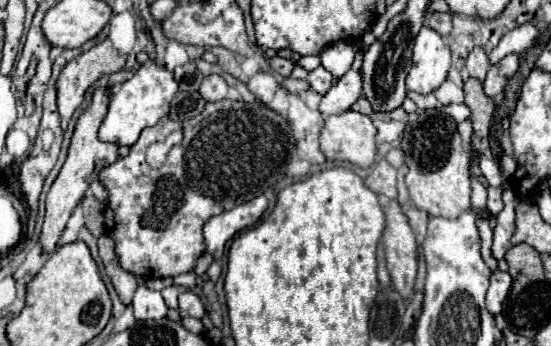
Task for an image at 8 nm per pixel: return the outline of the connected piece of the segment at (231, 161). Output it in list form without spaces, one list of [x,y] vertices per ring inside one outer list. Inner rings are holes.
[[[220,100],[206,104],[204,112],[196,118],[184,120],[176,124],[170,118],[160,120],[156,126],[146,128],[138,142],[130,148],[130,154],[126,158],[118,158],[112,166],[104,168],[100,172],[100,182],[106,186],[110,198],[106,206],[106,234],[114,238],[116,242],[116,256],[124,270],[132,272],[134,276],[154,276],[154,278],[174,278],[178,274],[186,274],[194,268],[196,260],[204,254],[206,242],[202,236],[202,228],[210,216],[218,216],[238,204],[244,204],[252,200],[254,196],[266,194],[276,186],[278,180],[286,176],[286,168],[292,160],[294,152],[294,134],[284,116],[278,112],[260,106],[260,104],[248,104],[244,100]],[[176,128],[184,132],[184,140],[190,140],[190,144],[176,144],[168,160],[162,168],[152,170],[148,168],[144,160],[144,152],[152,142],[164,140],[168,134],[172,134]]]

